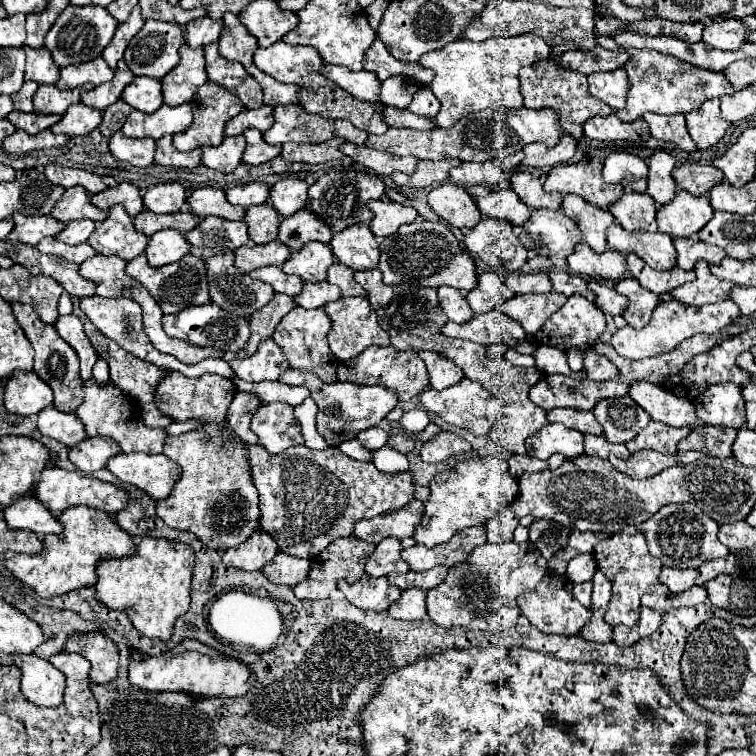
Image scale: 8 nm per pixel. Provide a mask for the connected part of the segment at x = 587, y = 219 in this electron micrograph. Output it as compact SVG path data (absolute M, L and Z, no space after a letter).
M567 194L561 204L563 214L567 214L583 232L583 240L595 250L595 252L605 252L605 234L609 224L615 220L609 210L595 208L593 204L587 204L581 196Z

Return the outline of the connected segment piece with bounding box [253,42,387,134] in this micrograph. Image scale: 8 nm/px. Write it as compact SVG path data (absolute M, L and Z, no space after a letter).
M275 42L269 48L257 48L255 52L255 66L261 68L261 72L273 76L279 82L291 82L297 84L299 90L299 104L307 106L313 100L313 108L305 108L311 114L319 114L323 118L329 120L349 120L353 122L357 128L367 130L369 134L383 134L387 132L387 124L383 120L383 114L379 112L379 104L371 104L371 102L359 102L355 100L355 96L351 96L349 92L345 92L343 88L339 88L335 82L331 80L323 80L321 78L321 56L315 48L311 46L289 46L283 42Z

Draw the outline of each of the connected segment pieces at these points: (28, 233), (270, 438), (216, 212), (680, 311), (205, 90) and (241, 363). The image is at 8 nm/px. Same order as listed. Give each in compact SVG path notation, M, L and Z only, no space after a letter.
M15 212L11 218L15 222L15 228L11 230L9 240L19 240L31 246L35 246L45 236L57 236L65 228L65 224L55 220L53 216L23 216Z
M283 402L263 404L251 420L251 430L259 436L259 444L271 454L281 454L291 446L303 444L293 406Z
M219 188L193 190L193 194L187 198L187 206L189 206L189 212L199 218L213 214L213 216L221 216L225 220L243 220L243 216L245 216L245 208L229 204L225 198L225 192Z
M677 300L667 302L667 304L661 302L653 310L653 318L645 328L635 330L631 326L625 326L625 328L617 330L611 338L611 346L617 350L617 354L621 354L625 358L633 358L633 360L657 356L657 354L675 350L683 340L687 340L699 332L715 334L717 330L733 324L739 316L741 316L741 310L733 300L725 300L719 304L705 304L705 306L687 306L687 304L677 302Z
M205 82L203 88L199 88L195 92L195 96L191 100L191 108L193 108L193 124L185 132L173 136L173 144L179 150L193 150L199 146L219 146L225 138L223 128L225 128L227 120L235 118L243 110L243 104L237 100L235 94L227 92L225 88L219 88L213 82Z
M265 340L263 344L259 344L259 350L253 356L243 360L231 360L229 364L239 378L249 382L279 380L279 376L289 370L287 358L273 340Z

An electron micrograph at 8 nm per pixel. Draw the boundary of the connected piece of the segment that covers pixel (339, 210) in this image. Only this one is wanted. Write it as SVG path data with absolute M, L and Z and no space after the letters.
M331 170L323 174L313 186L309 186L305 208L311 210L315 216L319 216L333 232L339 232L359 222L369 224L373 218L371 218L371 210L367 208L367 202L379 200L383 196L383 190L385 184L375 174L357 172L357 170Z

